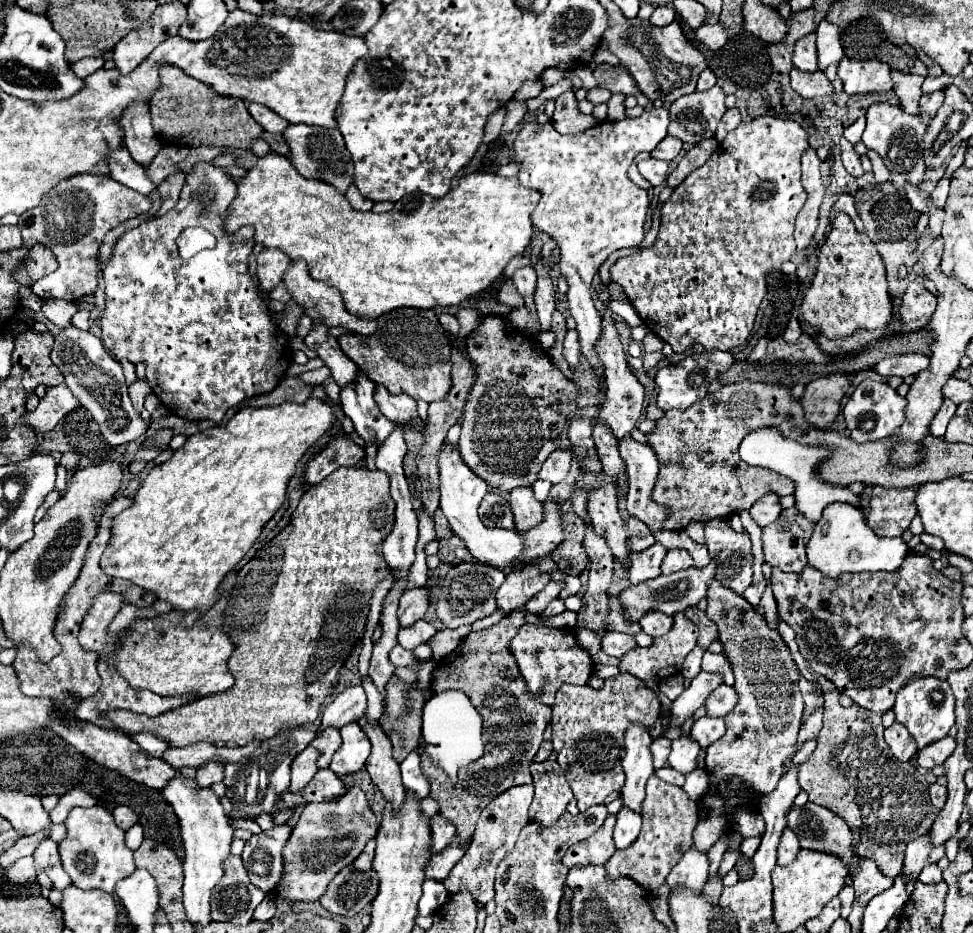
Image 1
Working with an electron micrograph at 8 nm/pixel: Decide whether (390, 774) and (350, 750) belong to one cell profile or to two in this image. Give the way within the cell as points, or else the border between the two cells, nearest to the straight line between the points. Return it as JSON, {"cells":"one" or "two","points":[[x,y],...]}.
{"cells":"two","points":[[357,722],[358,726],[368,736],[372,745],[371,756],[365,769]]}

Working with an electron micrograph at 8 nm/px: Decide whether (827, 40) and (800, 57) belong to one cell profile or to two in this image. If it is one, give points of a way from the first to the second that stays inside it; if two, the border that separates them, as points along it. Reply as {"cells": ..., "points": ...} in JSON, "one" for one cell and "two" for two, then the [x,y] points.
{"cells":"two","points":[[815,32],[817,36],[816,44],[819,69]]}

